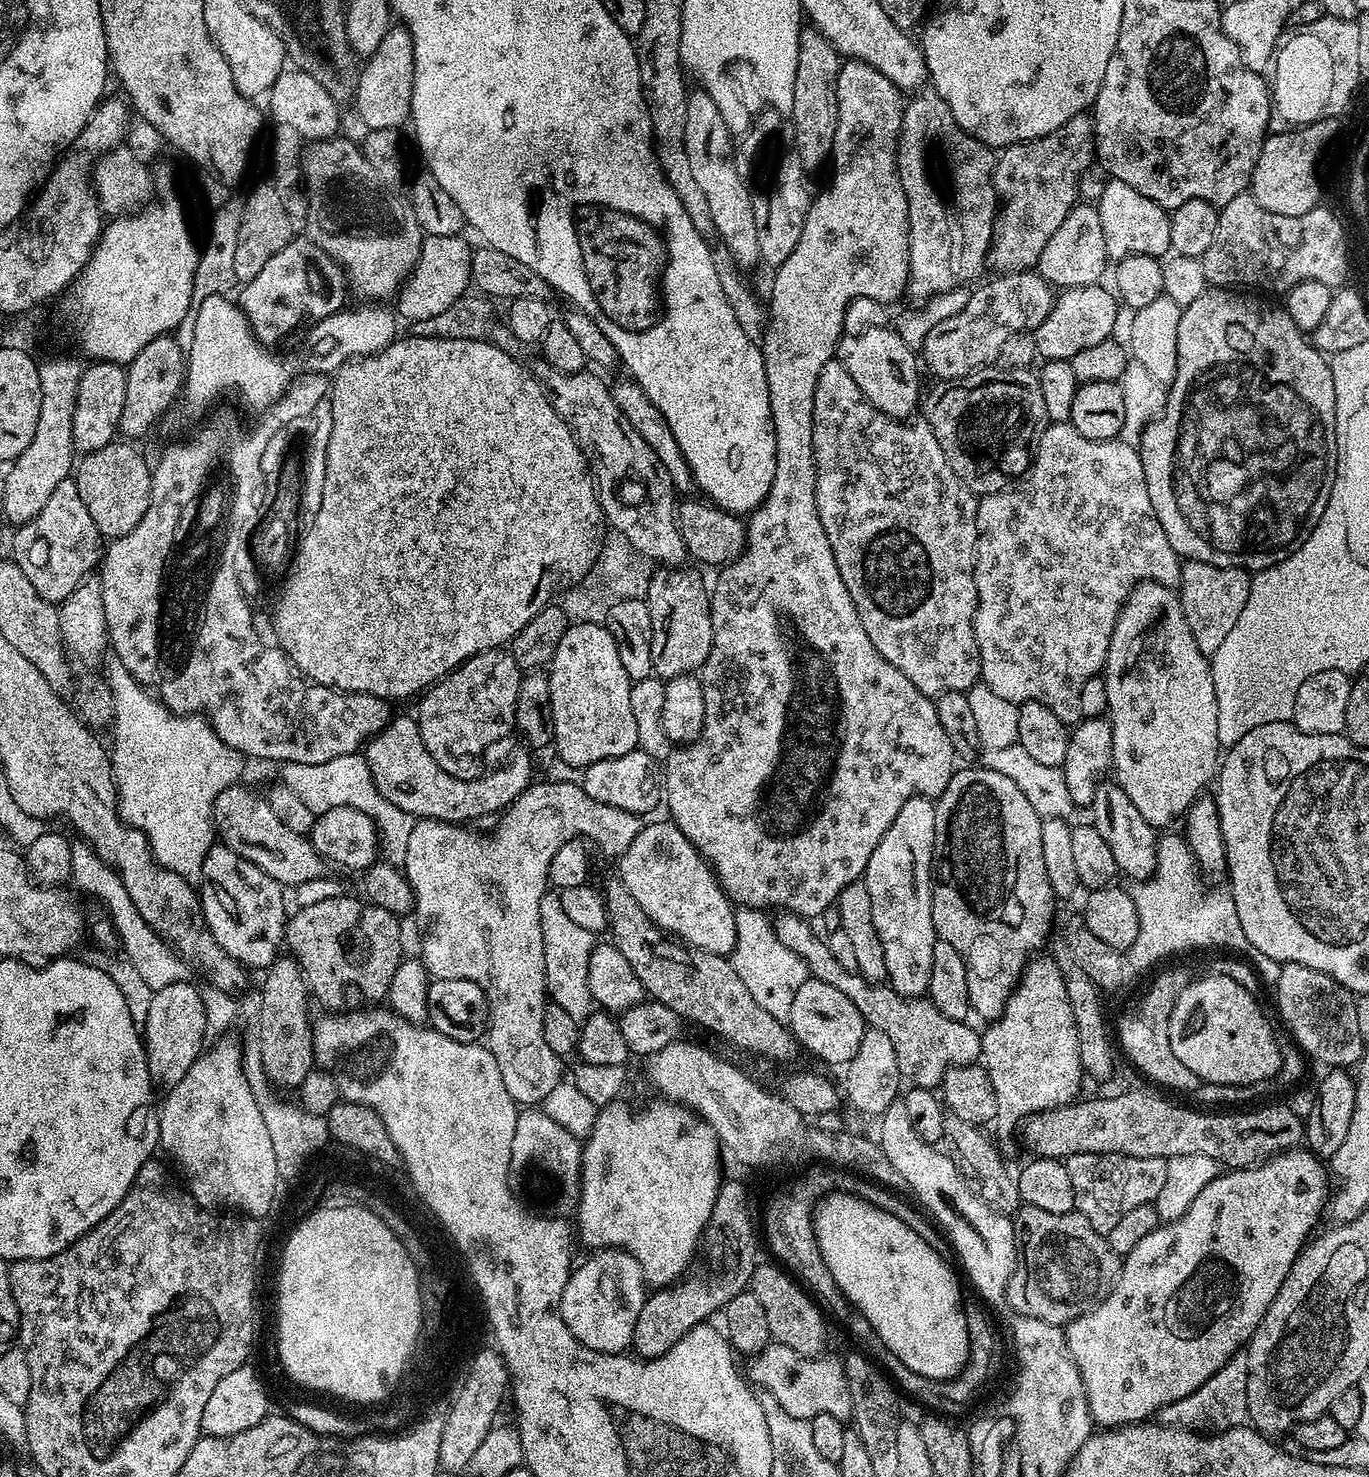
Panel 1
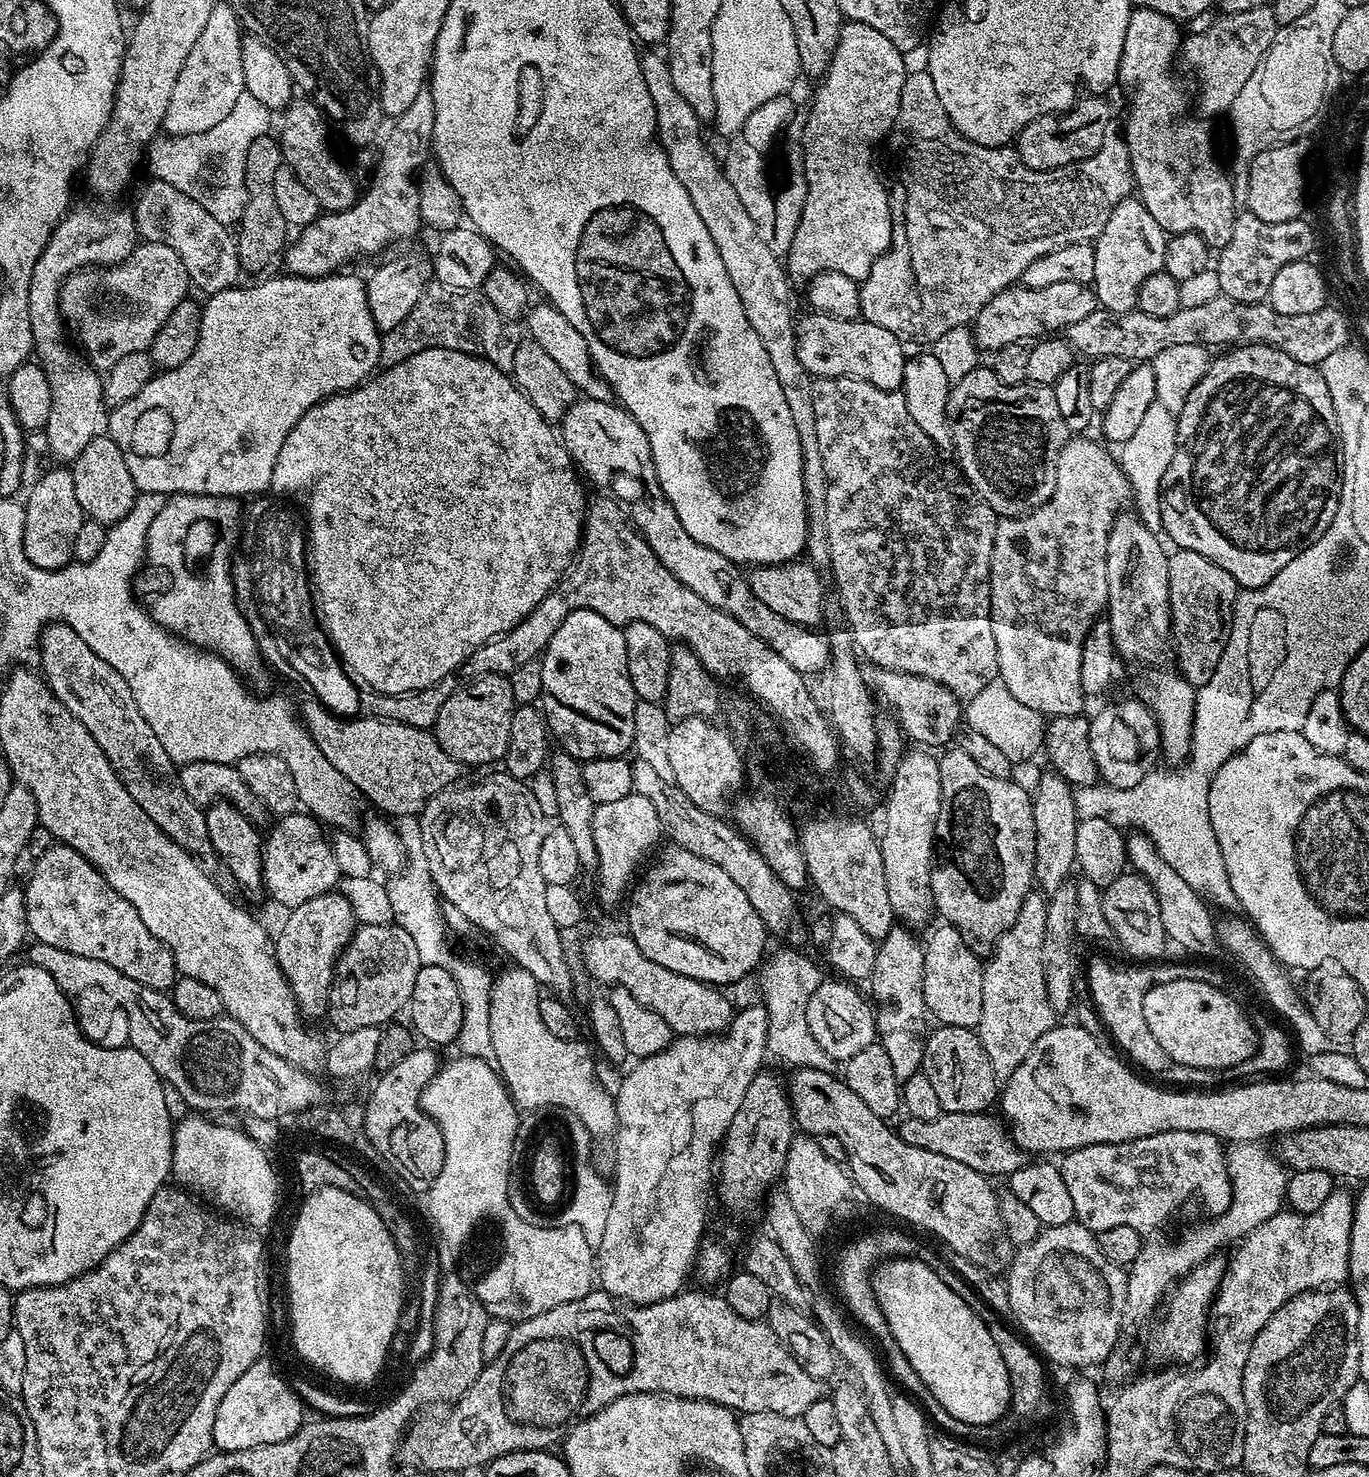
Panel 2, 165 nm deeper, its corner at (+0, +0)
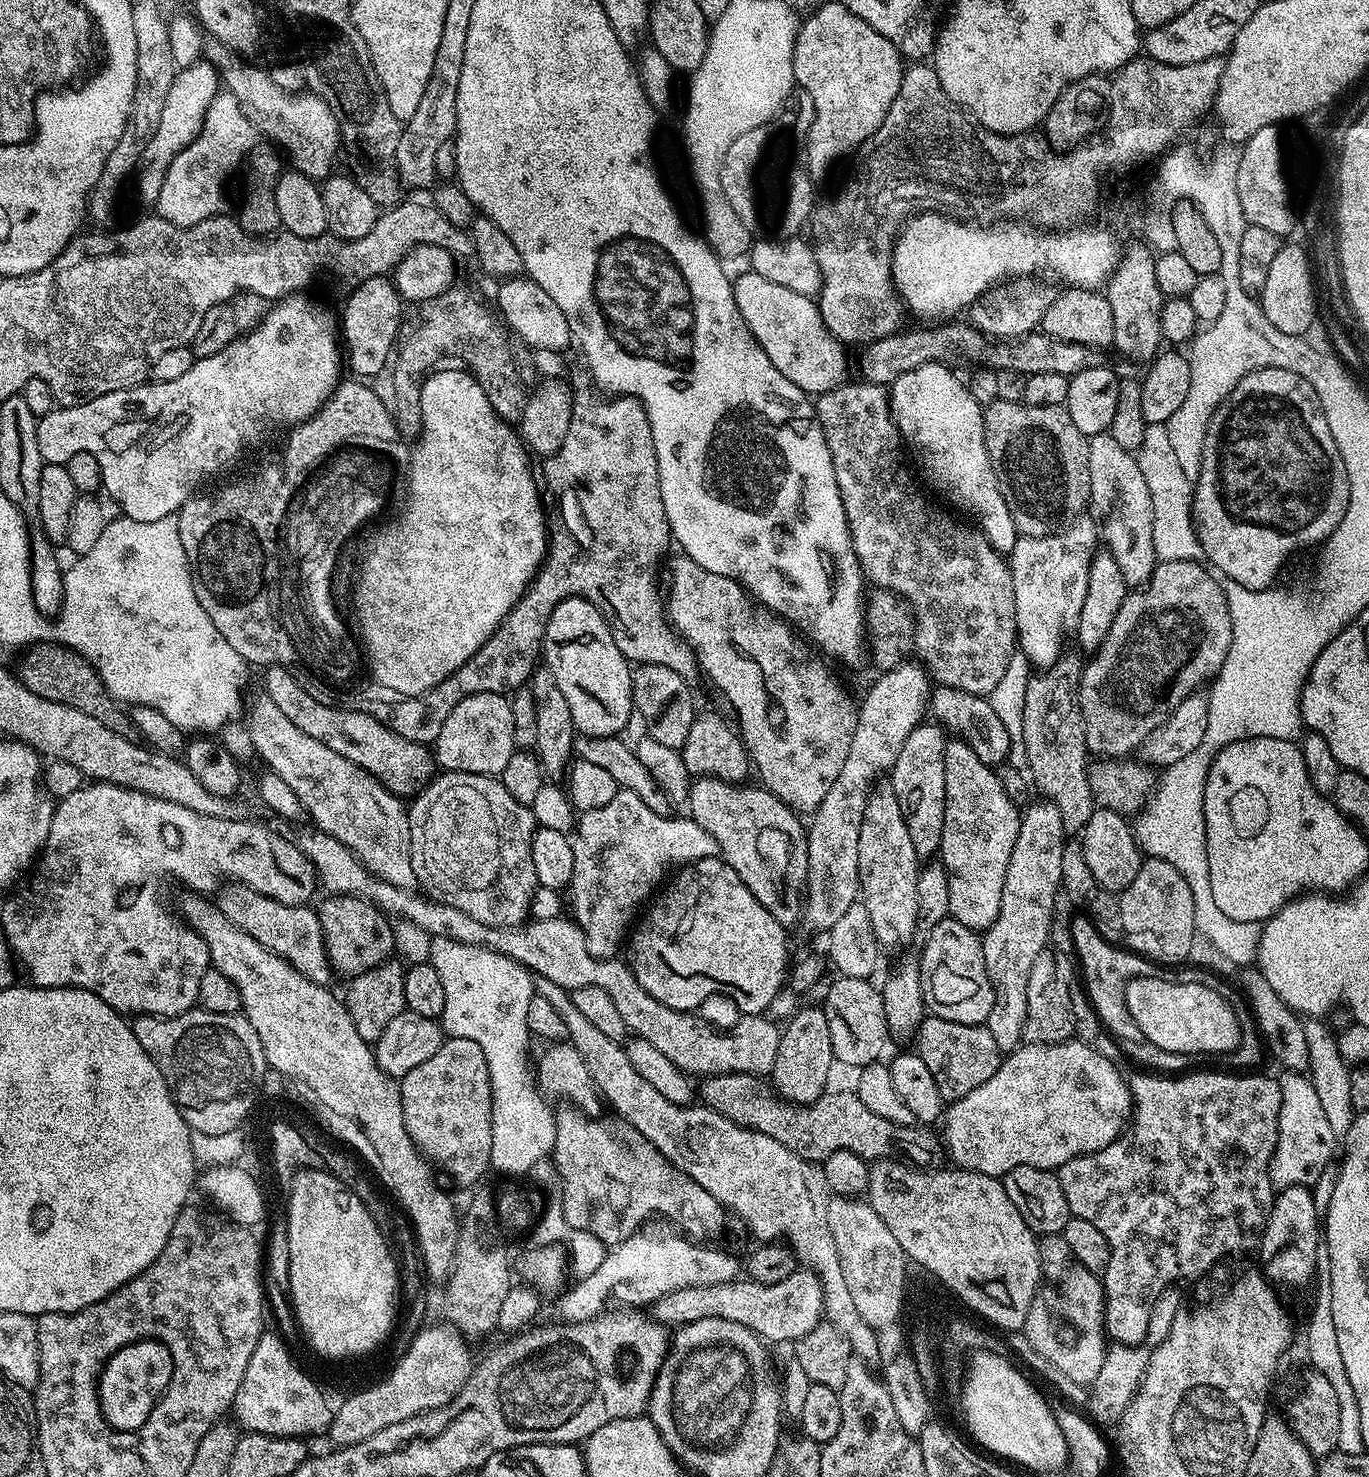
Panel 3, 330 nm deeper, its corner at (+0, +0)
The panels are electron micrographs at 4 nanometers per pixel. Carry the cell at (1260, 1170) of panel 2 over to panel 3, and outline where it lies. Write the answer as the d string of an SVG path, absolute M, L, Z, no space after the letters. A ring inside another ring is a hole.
M1285 1071L1280 1077L1282 1106L1279 1107L1279 1134L1276 1139L1275 1154L1271 1158L1268 1173L1275 1189L1292 1185L1311 1187L1322 1170L1331 1165L1338 1138L1325 1117L1321 1101L1305 1073Z

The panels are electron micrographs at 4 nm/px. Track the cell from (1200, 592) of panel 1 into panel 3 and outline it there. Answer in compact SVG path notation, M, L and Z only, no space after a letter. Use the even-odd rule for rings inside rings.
M1187 560L1186 562L1159 561L1152 572L1152 577L1148 579L1148 583L1129 591L1128 595L1124 597L1122 606L1118 606L1118 614L1114 614L1114 622L1110 622L1110 630L1106 630L1106 638L1096 648L1095 652L1087 657L1086 663L1081 667L1080 713L1084 723L1084 744L1088 747L1089 753L1096 758L1131 757L1135 753L1136 747L1146 738L1146 734L1150 734L1150 730L1162 726L1162 722L1166 722L1170 718L1173 710L1191 692L1195 692L1201 686L1207 685L1215 677L1216 673L1220 671L1222 662L1226 662L1226 654L1230 650L1231 641L1230 606L1226 602L1223 583L1200 560Z

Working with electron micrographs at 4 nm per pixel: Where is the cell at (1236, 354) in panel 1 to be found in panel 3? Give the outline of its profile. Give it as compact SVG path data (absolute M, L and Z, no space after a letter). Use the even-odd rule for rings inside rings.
M1263 368L1246 374L1246 378L1242 378L1242 382L1234 386L1234 390L1230 390L1228 399L1214 410L1202 446L1200 473L1192 490L1192 521L1196 523L1198 542L1204 551L1203 559L1221 577L1238 582L1244 588L1261 592L1263 588L1271 588L1277 583L1276 575L1283 570L1284 563L1295 552L1300 552L1303 548L1310 547L1311 544L1323 545L1328 535L1342 522L1349 502L1350 482L1346 474L1346 466L1334 446L1334 434L1330 434L1330 426L1326 426L1326 414L1318 402L1318 394L1314 394L1314 386L1310 386L1310 382L1306 382L1298 374L1285 368Z

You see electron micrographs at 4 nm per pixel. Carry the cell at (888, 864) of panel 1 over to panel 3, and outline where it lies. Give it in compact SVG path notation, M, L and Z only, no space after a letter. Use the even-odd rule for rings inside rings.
M921 722L917 728L910 730L910 738L902 742L902 750L894 762L890 773L890 783L898 798L898 806L904 815L906 830L910 832L910 842L914 844L917 857L932 858L937 855L942 838L942 822L944 821L944 799L946 798L946 774L944 773L944 746L946 732L936 722Z

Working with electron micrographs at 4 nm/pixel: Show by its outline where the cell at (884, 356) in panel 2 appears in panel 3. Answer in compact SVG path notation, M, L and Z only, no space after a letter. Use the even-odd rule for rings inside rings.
M751 270L735 277L732 289L742 322L746 322L750 334L766 350L766 358L774 362L782 378L790 378L794 386L809 394L829 392L849 379L845 345L823 324L820 307L813 297L794 294L794 290L786 290L786 286L769 282Z

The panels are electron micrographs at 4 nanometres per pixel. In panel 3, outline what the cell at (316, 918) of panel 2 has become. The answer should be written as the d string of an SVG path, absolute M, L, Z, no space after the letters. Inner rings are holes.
M335 894L324 899L326 900L316 913L322 926L328 960L335 973L341 973L345 978L353 978L391 957L395 951L393 923L372 901L358 896Z

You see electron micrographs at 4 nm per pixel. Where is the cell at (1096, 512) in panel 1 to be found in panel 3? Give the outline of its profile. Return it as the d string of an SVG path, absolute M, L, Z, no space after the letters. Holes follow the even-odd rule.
M1088 514L1073 520L1053 536L1017 535L1007 557L1014 586L1016 643L1019 651L1037 669L1048 668L1065 651L1064 623L1075 621L1082 610L1082 602L1086 599L1086 578L1097 546L1098 524Z

